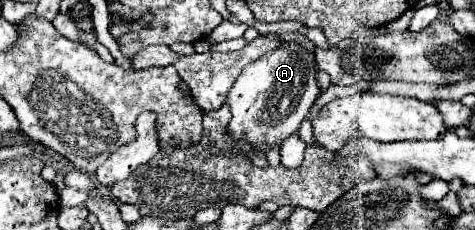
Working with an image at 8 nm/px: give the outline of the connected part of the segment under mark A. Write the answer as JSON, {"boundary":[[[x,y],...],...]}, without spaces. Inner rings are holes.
{"boundary":[[[285,42],[277,50],[271,50],[271,52],[263,54],[259,60],[251,62],[241,72],[241,76],[235,80],[233,88],[229,90],[227,104],[231,108],[231,120],[229,120],[229,126],[227,126],[227,134],[229,134],[231,148],[221,150],[221,156],[241,156],[241,158],[253,160],[255,152],[265,156],[269,148],[279,148],[285,138],[289,138],[293,132],[297,132],[297,126],[303,122],[303,118],[311,110],[319,92],[321,90],[319,90],[319,84],[315,80],[315,58],[305,48],[301,48],[295,42]],[[241,142],[247,142],[253,150],[251,152],[239,150]]]}

